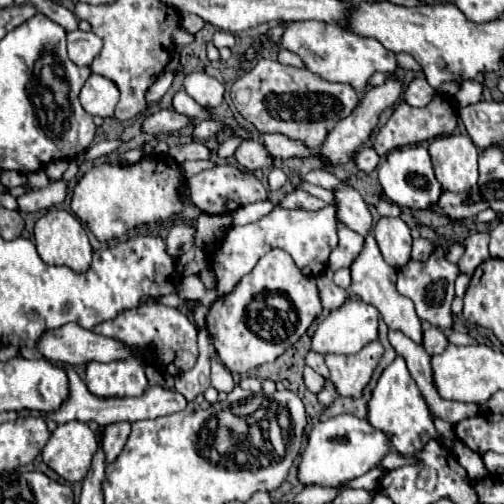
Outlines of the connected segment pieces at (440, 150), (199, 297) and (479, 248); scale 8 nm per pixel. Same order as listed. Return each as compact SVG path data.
M447 135L437 137L429 145L429 153L435 167L435 177L445 191L471 189L477 179L479 149L469 135Z
M187 275L179 283L179 295L187 301L197 301L207 307L207 303L213 303L219 295L215 289L207 289L199 275Z
M473 233L469 235L465 241L463 241L463 247L465 247L465 253L463 257L459 259L459 271L465 273L465 275L473 275L473 271L483 263L483 261L489 261L491 255L489 255L489 239L491 235L489 233Z

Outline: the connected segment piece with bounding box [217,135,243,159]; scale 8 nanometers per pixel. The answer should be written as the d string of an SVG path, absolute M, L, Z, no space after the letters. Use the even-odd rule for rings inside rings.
M231 135L231 137L227 137L225 141L221 141L221 143L219 143L217 157L221 157L221 159L227 159L227 157L231 157L231 155L235 153L235 149L237 149L237 145L239 145L241 141L243 141L243 139L239 139L237 135Z

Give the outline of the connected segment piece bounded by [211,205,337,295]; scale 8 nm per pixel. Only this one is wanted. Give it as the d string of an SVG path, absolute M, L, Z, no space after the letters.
M327 205L325 209L319 209L319 211L305 211L305 209L289 211L289 209L275 207L269 215L261 217L255 223L249 223L243 227L231 227L227 235L223 237L221 245L217 247L217 263L211 263L217 277L219 295L227 295L241 281L241 277L251 273L257 261L271 249L287 251L305 277L309 275L315 277L323 273L327 269L329 253L337 245L335 211L337 211L335 205Z

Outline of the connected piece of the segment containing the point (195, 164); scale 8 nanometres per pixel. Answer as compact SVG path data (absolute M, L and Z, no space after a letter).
M185 161L183 165L181 165L181 169L183 169L183 175L189 179L189 177L193 177L195 173L199 173L199 171L205 171L205 169L211 169L213 167L213 163L211 161Z

